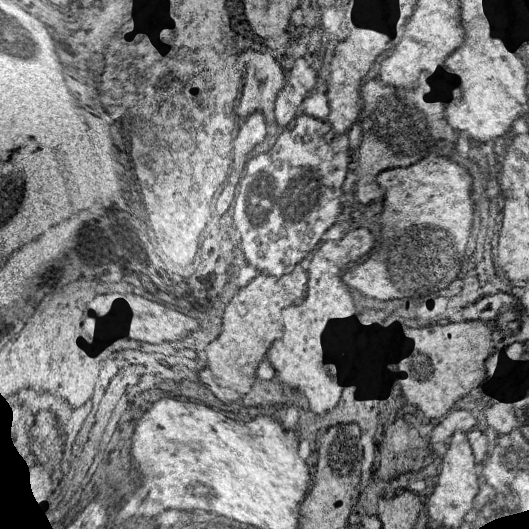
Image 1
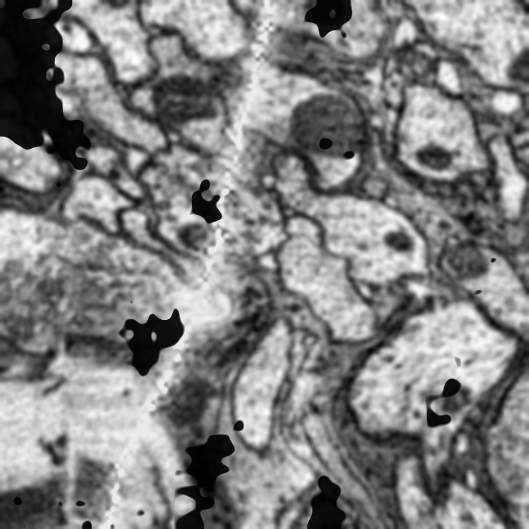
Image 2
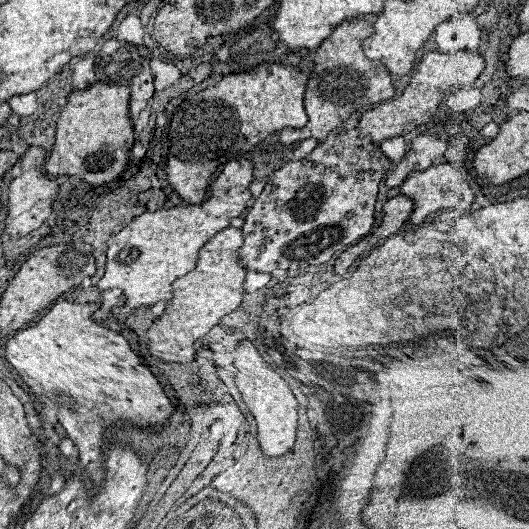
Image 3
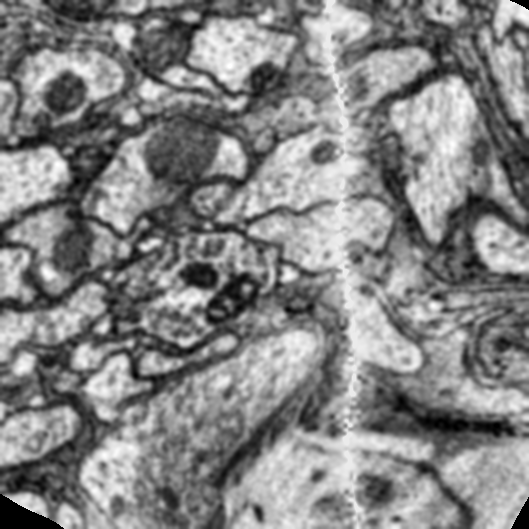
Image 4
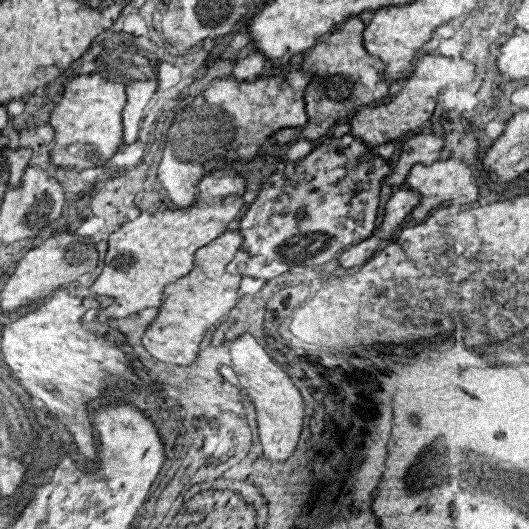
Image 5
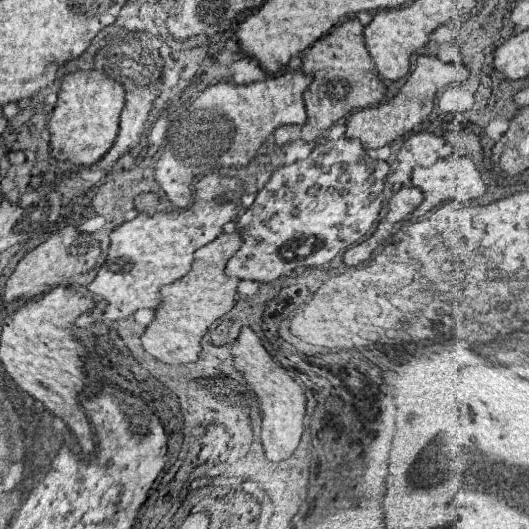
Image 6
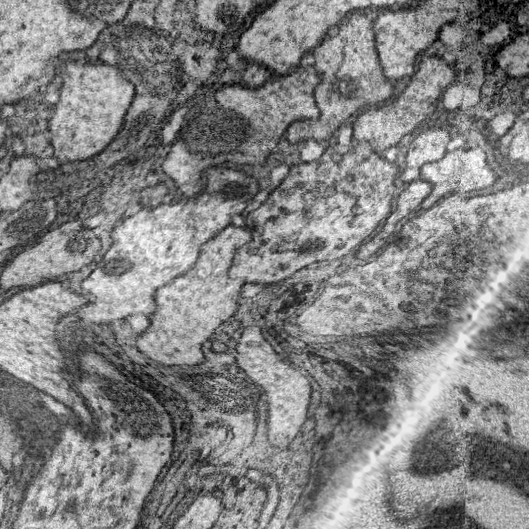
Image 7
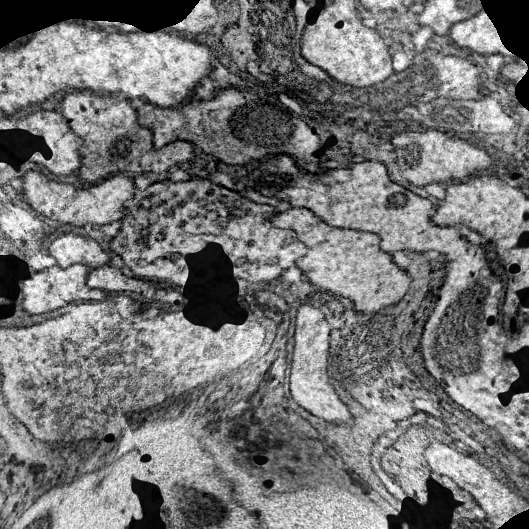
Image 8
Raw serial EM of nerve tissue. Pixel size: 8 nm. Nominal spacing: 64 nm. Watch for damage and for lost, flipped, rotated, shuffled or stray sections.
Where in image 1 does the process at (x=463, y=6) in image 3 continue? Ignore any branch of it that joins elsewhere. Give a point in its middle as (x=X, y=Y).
(x=433, y=33)

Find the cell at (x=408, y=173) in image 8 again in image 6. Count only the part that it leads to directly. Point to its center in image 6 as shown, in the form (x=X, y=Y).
(x=68, y=252)

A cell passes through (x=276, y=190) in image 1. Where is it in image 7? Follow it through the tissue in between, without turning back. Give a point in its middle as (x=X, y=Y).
(x=326, y=211)

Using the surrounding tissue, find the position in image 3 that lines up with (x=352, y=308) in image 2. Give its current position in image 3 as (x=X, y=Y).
(x=172, y=327)

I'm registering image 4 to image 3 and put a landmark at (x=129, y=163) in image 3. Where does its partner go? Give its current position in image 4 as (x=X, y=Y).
(x=248, y=104)

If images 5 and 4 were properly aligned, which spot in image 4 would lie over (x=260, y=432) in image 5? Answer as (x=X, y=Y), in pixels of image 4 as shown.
(x=409, y=341)

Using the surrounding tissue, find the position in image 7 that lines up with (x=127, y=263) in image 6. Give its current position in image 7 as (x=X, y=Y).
(x=127, y=261)

